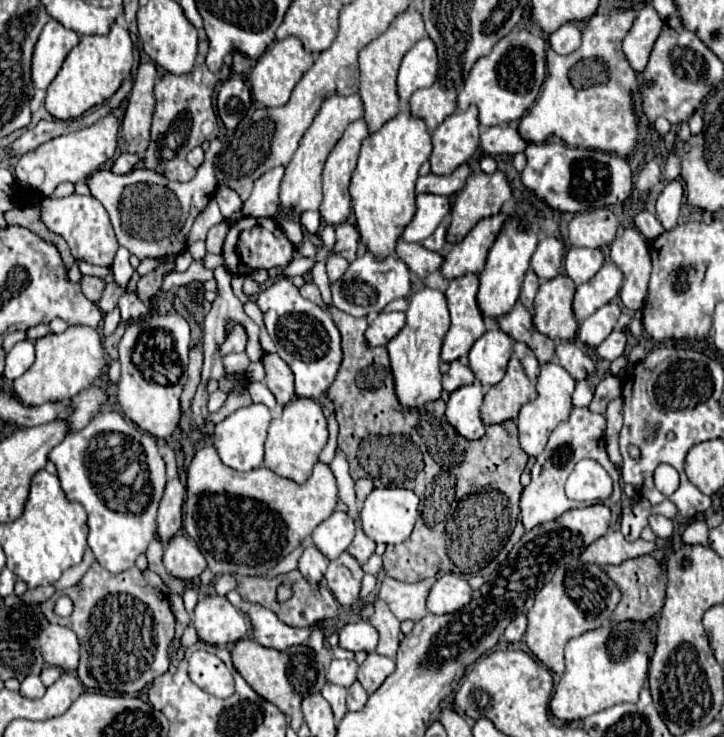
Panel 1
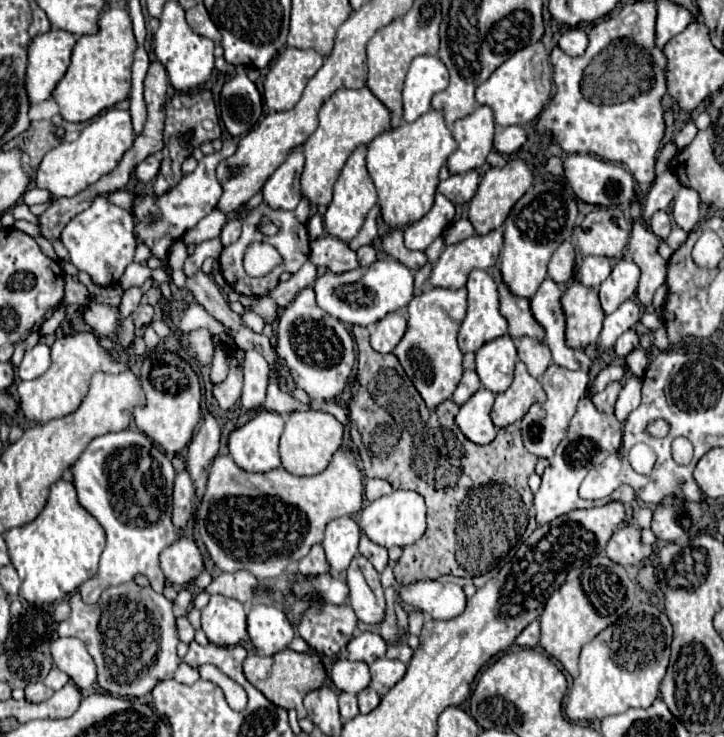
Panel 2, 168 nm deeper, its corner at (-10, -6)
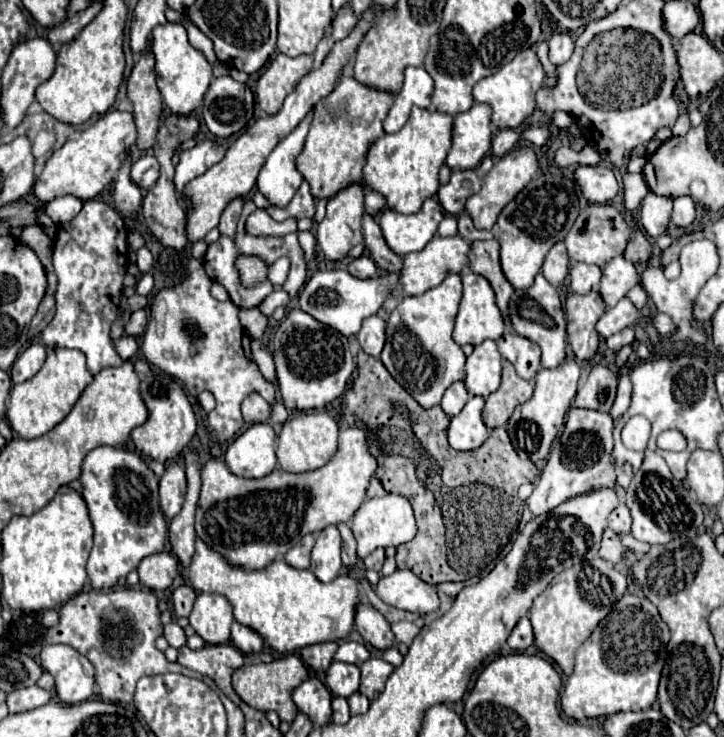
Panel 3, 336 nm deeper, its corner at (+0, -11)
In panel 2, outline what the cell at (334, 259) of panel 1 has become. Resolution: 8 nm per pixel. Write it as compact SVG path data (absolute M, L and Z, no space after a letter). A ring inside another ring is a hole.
M322 236L318 240L312 240L310 244L310 260L314 266L326 266L334 274L344 274L350 272L358 266L356 254L348 248L346 242L332 238L332 236Z

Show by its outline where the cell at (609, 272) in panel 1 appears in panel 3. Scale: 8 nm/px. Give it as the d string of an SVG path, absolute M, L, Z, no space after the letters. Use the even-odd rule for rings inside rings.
M618 255L602 271L600 295L608 307L614 307L638 283L640 283L640 275L636 271L636 265L624 259L624 255Z

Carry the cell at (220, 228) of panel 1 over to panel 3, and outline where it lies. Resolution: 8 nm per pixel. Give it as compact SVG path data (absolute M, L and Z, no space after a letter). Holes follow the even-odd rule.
M236 197L236 199L232 199L232 203L228 203L228 207L224 209L224 213L220 217L220 225L218 225L222 235L234 237L236 223L238 223L238 217L242 213L242 205L244 205L244 197Z

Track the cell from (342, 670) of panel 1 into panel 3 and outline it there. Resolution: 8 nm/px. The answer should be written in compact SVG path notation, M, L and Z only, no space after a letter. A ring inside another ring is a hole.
M334 661L326 673L326 685L334 695L350 697L358 691L360 685L360 669L350 663Z

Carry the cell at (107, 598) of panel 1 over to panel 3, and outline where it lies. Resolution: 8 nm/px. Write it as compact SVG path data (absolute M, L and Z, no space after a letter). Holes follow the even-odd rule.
M132 587L82 591L64 603L58 613L60 621L46 631L46 643L64 643L86 655L96 669L96 685L104 701L130 703L140 677L170 673L170 663L154 645L156 637L162 635L162 621L158 599L152 591Z

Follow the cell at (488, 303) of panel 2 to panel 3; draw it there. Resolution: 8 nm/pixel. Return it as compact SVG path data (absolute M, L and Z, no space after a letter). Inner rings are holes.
M464 271L462 273L462 283L464 283L464 297L460 303L460 311L456 317L456 327L454 327L454 341L458 345L480 345L484 339L500 339L504 333L504 319L500 309L496 307L496 295L492 291L492 285L488 279L482 275L476 275L474 271Z

